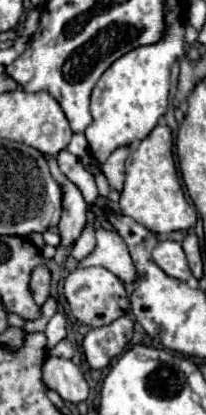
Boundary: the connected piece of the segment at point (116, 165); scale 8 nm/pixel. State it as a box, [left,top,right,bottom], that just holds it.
[102,146,130,192]

